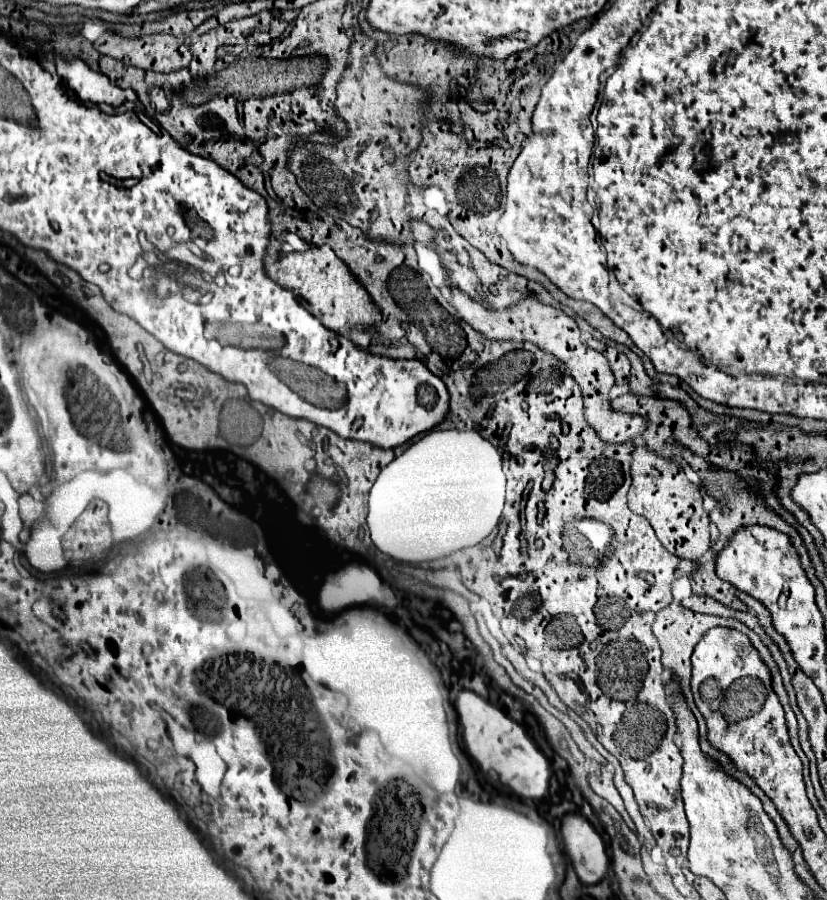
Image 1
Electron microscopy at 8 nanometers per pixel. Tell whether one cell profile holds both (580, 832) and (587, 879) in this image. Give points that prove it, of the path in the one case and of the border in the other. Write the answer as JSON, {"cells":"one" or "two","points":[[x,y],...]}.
{"cells":"one","points":[[579,867]]}

